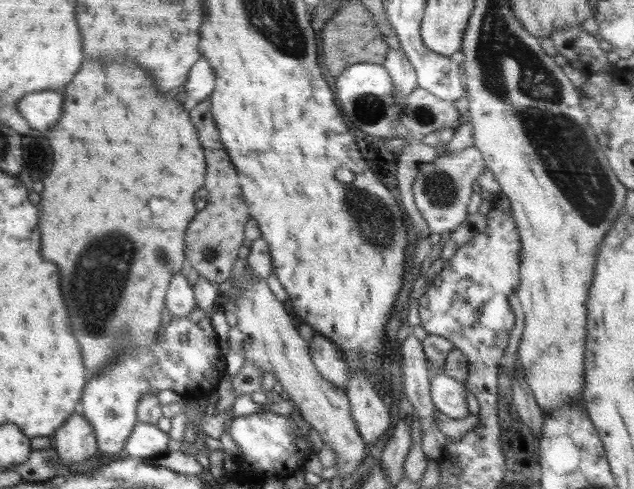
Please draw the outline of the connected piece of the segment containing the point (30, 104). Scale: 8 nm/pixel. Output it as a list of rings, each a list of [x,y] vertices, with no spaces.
[[[42,90],[25,95],[17,108],[32,129],[46,131],[56,125],[62,115],[62,93],[60,90]]]

